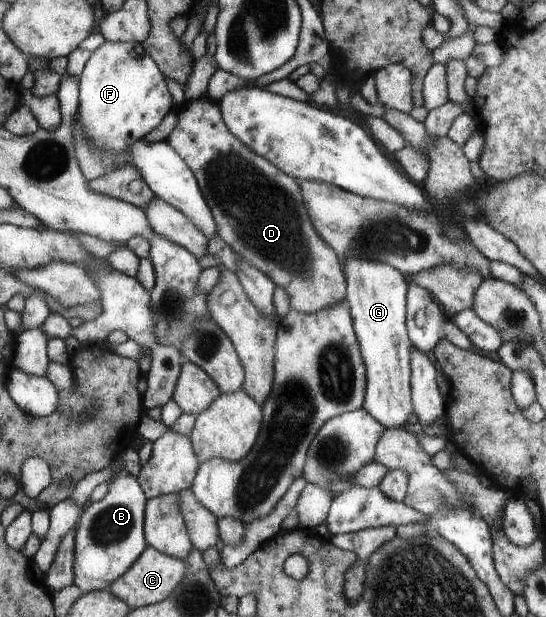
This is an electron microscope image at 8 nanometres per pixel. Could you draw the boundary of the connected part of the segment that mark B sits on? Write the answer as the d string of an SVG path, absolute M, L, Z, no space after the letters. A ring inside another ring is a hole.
M120 472L109 481L107 495L85 507L76 525L74 585L82 593L109 589L148 550L144 518L148 497L136 477Z

